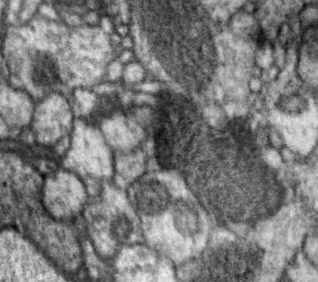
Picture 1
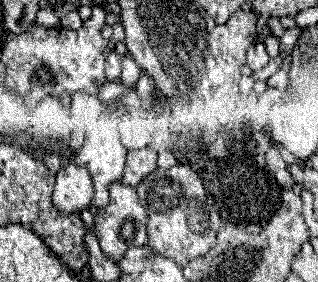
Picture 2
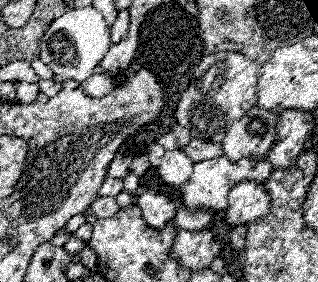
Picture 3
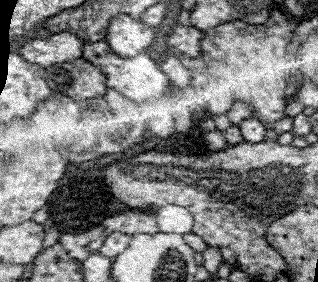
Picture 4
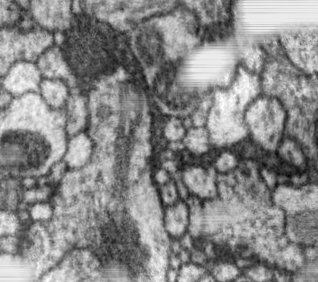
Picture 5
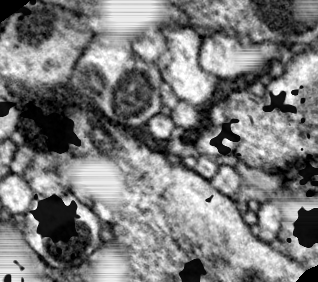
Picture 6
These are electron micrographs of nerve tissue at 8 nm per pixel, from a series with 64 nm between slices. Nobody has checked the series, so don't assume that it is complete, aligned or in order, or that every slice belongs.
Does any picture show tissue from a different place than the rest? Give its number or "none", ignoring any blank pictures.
none

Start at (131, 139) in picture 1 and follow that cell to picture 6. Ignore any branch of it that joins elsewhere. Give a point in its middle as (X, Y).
(184, 114)

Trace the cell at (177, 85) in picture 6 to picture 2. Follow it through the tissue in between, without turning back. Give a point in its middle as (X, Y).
(105, 158)

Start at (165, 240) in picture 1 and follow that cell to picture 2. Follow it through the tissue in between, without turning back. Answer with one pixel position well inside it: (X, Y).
(176, 200)

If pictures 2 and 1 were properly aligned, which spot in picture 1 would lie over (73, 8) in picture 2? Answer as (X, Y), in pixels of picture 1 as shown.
(80, 11)

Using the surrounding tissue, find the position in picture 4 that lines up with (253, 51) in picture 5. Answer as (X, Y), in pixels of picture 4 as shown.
(68, 43)

